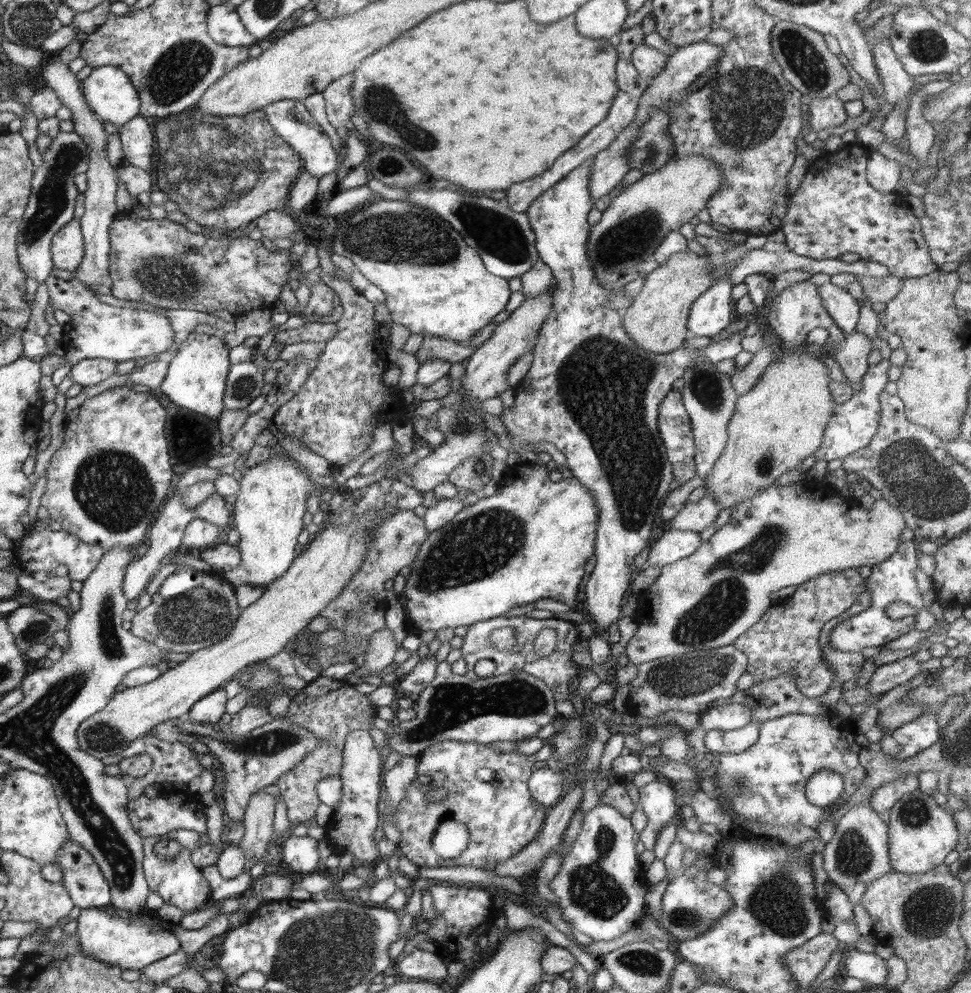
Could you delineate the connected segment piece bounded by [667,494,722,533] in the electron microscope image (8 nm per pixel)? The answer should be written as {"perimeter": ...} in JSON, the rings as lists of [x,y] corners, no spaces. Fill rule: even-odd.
{"perimeter":[[[708,494],[698,502],[686,503],[677,516],[668,521],[667,528],[701,533],[716,520],[721,509],[714,497]]]}

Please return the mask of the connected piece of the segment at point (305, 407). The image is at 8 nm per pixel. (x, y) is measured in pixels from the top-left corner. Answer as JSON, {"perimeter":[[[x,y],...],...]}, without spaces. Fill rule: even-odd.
{"perimeter":[[[318,267],[318,270],[321,272],[321,279],[322,282],[330,286],[335,292],[338,293],[342,308],[344,309],[344,312],[342,314],[342,318],[336,322],[338,325],[339,331],[332,340],[328,340],[325,343],[325,348],[320,354],[320,357],[318,357],[318,363],[316,364],[315,370],[310,371],[310,374],[307,376],[306,382],[302,385],[302,388],[290,399],[284,406],[281,406],[278,409],[278,412],[274,415],[272,425],[275,426],[282,434],[285,434],[285,436],[292,436],[295,438],[295,440],[301,440],[307,448],[312,450],[312,452],[316,452],[316,454],[319,454],[320,456],[323,456],[328,460],[329,464],[332,465],[332,467],[335,470],[339,470],[341,467],[346,466],[346,464],[350,464],[354,458],[358,458],[362,452],[366,452],[368,450],[368,446],[370,446],[370,443],[372,442],[372,437],[374,436],[374,430],[369,431],[365,427],[365,422],[370,418],[371,416],[378,416],[378,412],[382,412],[382,410],[386,410],[384,406],[386,404],[390,404],[390,402],[400,402],[401,395],[397,393],[396,388],[390,388],[384,385],[384,381],[382,379],[382,374],[386,372],[386,370],[389,368],[390,363],[387,360],[387,358],[384,356],[383,350],[380,348],[380,342],[376,340],[376,337],[374,337],[373,330],[374,328],[378,328],[381,325],[376,323],[374,321],[374,303],[370,302],[364,295],[360,294],[359,291],[357,291],[348,281],[343,280],[339,276],[330,276],[327,274],[327,272],[323,272],[321,268]]]}

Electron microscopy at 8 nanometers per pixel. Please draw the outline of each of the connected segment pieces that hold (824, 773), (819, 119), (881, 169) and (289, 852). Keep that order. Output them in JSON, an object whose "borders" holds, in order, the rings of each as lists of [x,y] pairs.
{"borders":[[[[818,769],[805,784],[807,801],[814,806],[825,808],[835,804],[843,794],[845,782],[843,776],[836,771]]],[[[835,95],[827,98],[812,99],[808,104],[810,107],[810,128],[813,131],[832,130],[840,127],[848,120],[844,108],[845,103],[838,100]]],[[[875,149],[868,151],[867,183],[878,192],[896,192],[900,182],[901,165],[890,160]]],[[[291,835],[282,848],[283,862],[300,873],[314,873],[316,864],[323,857],[321,847],[320,842],[308,835],[304,837]]]]}

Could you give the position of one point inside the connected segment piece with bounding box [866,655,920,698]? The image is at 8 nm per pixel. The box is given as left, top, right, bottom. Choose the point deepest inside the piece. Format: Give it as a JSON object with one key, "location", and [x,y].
{"location":[887,676]}

